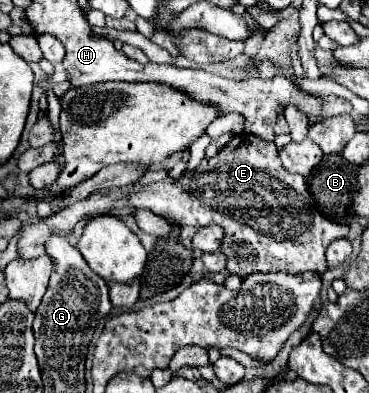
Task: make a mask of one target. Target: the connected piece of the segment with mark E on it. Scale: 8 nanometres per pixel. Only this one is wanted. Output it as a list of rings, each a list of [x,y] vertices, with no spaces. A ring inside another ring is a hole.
[[[238,134],[232,136],[232,140],[214,156],[214,158],[204,158],[202,164],[186,174],[182,174],[178,180],[164,178],[154,184],[128,184],[124,188],[108,188],[100,190],[98,194],[90,194],[86,200],[72,204],[68,208],[62,208],[50,218],[44,218],[34,224],[26,224],[22,228],[22,234],[18,238],[18,256],[20,258],[38,258],[44,254],[44,238],[48,234],[68,234],[78,220],[92,212],[102,212],[112,206],[120,208],[146,208],[154,212],[156,216],[162,216],[174,224],[198,224],[198,226],[208,226],[208,224],[218,224],[224,228],[224,246],[220,248],[228,256],[228,270],[230,274],[236,274],[240,278],[246,278],[252,272],[288,272],[288,274],[302,274],[302,272],[316,272],[324,274],[326,270],[326,258],[324,252],[328,244],[336,238],[344,238],[348,234],[348,226],[330,222],[324,218],[318,210],[316,204],[308,192],[306,180],[300,174],[290,174],[284,170],[278,150],[274,142],[256,138],[252,134]]]

